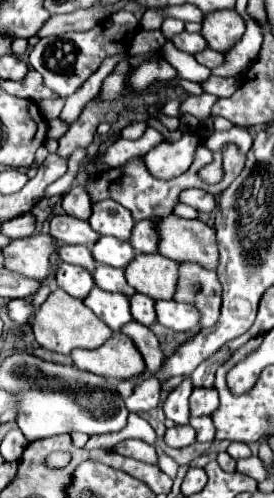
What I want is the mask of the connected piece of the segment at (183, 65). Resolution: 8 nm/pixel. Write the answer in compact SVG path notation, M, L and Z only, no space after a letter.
M167 42L161 48L161 56L177 70L179 78L183 80L193 80L193 82L205 82L211 76L211 70L201 66L191 54L177 50L171 42Z

